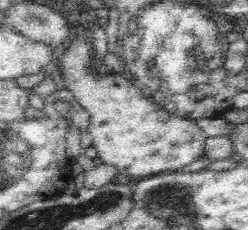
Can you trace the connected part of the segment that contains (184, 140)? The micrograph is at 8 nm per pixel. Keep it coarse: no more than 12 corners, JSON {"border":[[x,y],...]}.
{"border":[[92,42],[57,52],[90,114],[97,161],[146,178],[178,172],[207,137],[127,80]]}

